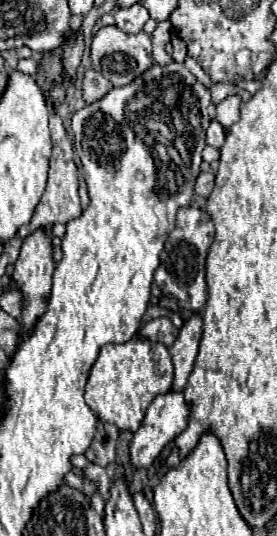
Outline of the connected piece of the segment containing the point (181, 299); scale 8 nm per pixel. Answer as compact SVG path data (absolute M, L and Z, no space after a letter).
M182 207L176 215L176 227L168 235L160 253L160 267L154 271L154 283L162 293L174 295L180 309L186 313L198 313L206 305L206 255L214 241L214 225L210 215L200 207Z

